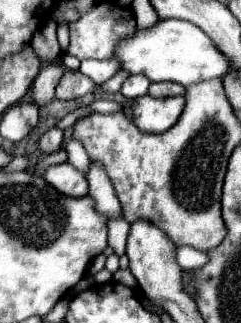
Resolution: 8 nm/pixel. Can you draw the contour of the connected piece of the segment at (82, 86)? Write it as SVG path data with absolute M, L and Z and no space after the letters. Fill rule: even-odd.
M66 71L56 87L56 99L78 99L84 97L86 93L90 93L94 89L94 81L88 79L86 75L82 75L80 71Z

